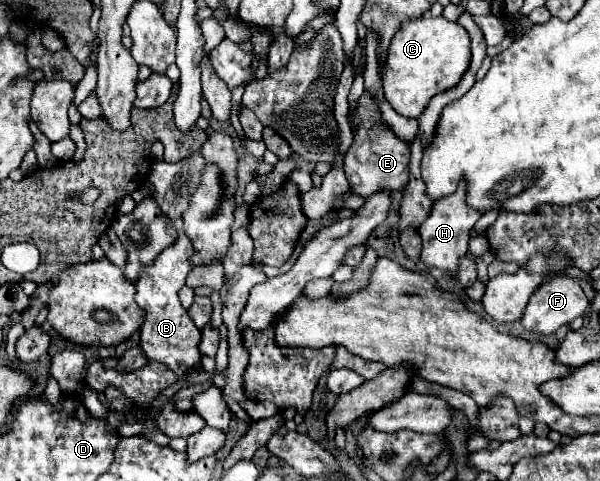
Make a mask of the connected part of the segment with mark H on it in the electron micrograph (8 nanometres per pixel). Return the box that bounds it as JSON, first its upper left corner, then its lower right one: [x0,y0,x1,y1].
[418,183,482,275]

